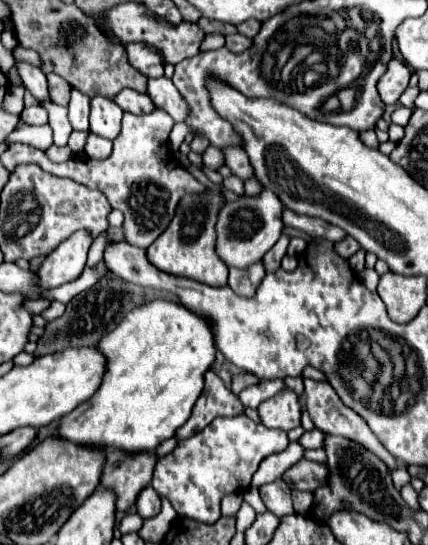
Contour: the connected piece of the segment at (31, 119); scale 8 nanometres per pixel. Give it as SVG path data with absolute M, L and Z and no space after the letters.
M40 104L24 108L24 112L20 114L20 118L22 118L26 124L48 124L48 112L46 112Z

